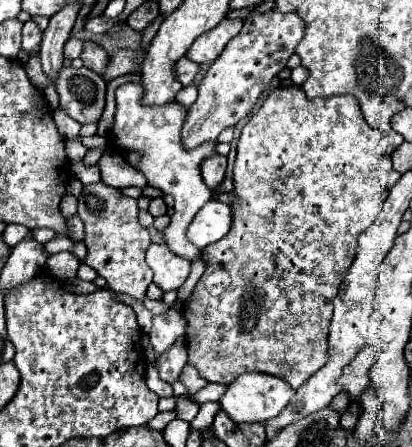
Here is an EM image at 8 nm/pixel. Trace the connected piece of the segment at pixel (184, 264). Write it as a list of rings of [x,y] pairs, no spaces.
[[[151,244],[147,250],[147,264],[153,270],[153,282],[161,290],[177,290],[189,276],[189,260],[167,250],[167,244]]]

